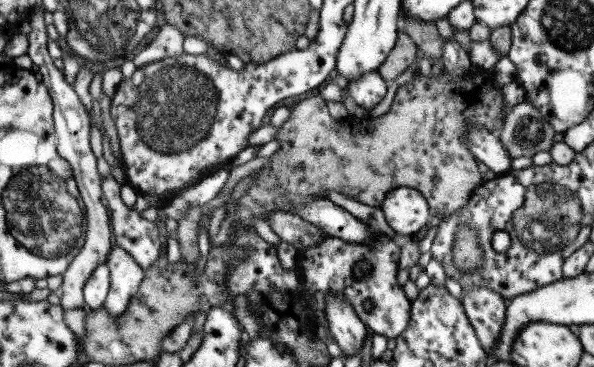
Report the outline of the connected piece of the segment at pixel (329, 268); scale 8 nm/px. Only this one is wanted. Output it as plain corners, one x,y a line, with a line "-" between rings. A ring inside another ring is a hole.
372,229
374,239
372,243
349,243
343,241
341,238
331,237
330,235
324,235
324,239
315,245
309,245
309,248
305,250
297,251
297,262
295,269
299,271
299,278
301,279
301,286
305,287
305,291
309,292
314,297
315,307
311,309
313,318
316,321
321,322
328,328
328,323
325,317
325,298
328,293
341,294
346,300
351,302
351,305
355,308
356,314
361,318
361,321
369,328
372,329
375,334
384,335
387,339
396,339
400,333
405,331
408,326
411,315
411,300
405,296
403,288
397,284
397,272
399,263
400,246
390,237
387,237
384,233
-
361,260
368,261
372,265
372,272
368,277
364,279
356,279
353,277
352,271
354,265
-
371,301
373,307
370,311
363,309
363,302

